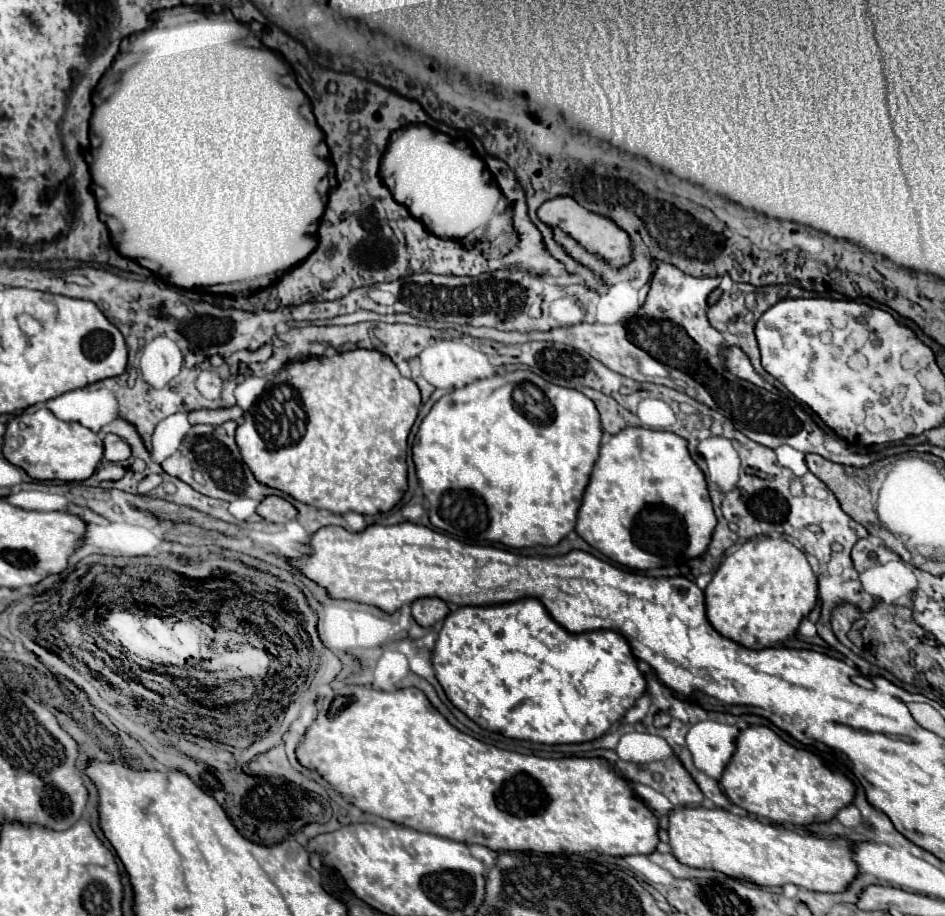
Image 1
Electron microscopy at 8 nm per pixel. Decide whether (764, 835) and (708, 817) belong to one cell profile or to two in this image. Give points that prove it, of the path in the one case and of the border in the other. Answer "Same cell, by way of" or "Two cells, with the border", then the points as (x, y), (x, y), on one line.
Same cell, by way of (749, 834), (715, 818)

